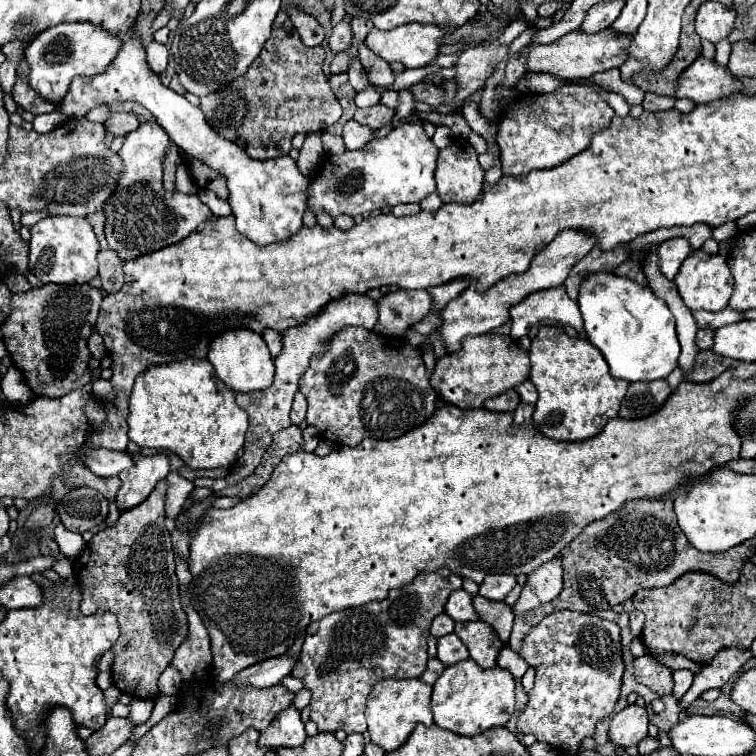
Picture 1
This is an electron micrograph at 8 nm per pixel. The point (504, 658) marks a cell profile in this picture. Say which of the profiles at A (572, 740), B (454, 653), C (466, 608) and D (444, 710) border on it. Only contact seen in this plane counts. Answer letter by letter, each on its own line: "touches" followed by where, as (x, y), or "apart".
A: touches (524, 660)
B: apart
C: apart
D: touches (507, 672)

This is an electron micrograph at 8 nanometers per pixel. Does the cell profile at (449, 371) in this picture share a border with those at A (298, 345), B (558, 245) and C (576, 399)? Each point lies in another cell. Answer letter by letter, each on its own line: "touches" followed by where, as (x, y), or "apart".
A: apart
B: touches (465, 337)
C: touches (529, 364)

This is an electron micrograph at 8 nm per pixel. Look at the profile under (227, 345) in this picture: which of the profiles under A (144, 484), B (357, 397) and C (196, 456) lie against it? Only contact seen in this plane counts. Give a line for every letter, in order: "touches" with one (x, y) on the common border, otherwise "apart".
A: apart
B: apart
C: touches (218, 376)

